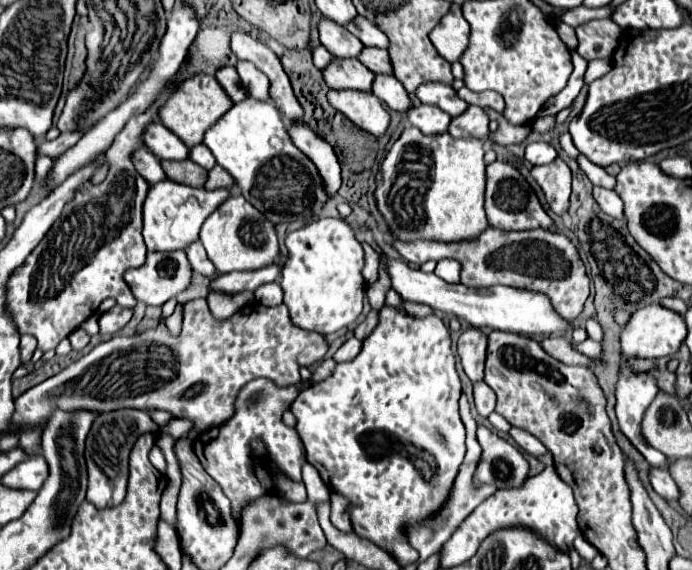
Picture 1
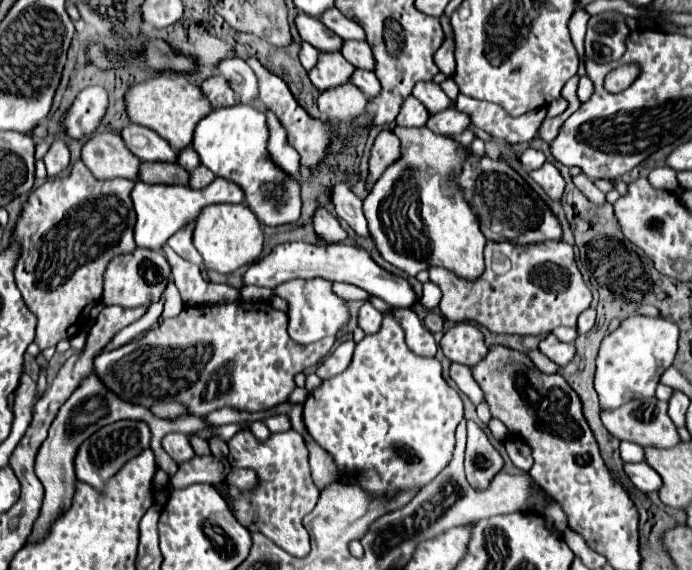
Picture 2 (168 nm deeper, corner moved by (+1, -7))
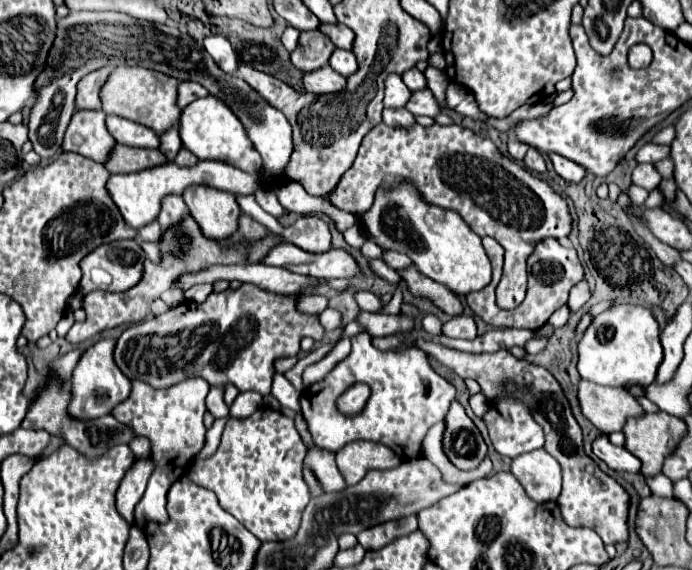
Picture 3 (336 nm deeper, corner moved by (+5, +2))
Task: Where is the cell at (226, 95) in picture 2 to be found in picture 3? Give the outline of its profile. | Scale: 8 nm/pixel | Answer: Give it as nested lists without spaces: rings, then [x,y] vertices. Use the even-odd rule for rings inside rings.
[[[184,81],[178,85],[178,107],[186,107],[188,103],[192,103],[194,99],[206,97],[208,91],[204,91],[204,87],[200,87],[200,83],[192,83],[192,81]]]

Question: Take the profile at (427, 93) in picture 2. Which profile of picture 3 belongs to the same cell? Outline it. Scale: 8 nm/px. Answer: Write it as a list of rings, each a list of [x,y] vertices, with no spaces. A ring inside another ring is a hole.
[[[412,67],[412,69],[404,71],[404,73],[402,73],[402,81],[406,83],[406,87],[408,87],[410,91],[426,89],[426,77],[424,77],[416,67]]]

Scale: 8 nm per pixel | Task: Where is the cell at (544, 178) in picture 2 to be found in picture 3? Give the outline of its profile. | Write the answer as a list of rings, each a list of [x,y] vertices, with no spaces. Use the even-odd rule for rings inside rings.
[[[530,147],[526,157],[524,157],[524,165],[530,169],[530,171],[536,171],[536,173],[546,173],[546,163],[540,155],[540,151],[536,147]]]

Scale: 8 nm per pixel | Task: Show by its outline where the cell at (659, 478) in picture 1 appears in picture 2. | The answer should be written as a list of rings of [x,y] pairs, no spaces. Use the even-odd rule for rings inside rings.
[[[642,462],[642,464],[624,464],[624,472],[632,480],[632,484],[646,494],[658,492],[662,488],[662,478],[646,462]]]

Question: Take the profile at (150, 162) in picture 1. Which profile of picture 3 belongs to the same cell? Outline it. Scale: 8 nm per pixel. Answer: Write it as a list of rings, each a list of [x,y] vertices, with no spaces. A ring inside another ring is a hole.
[[[74,111],[72,121],[64,133],[62,151],[72,151],[90,157],[96,163],[108,159],[108,151],[116,145],[104,127],[104,111]]]

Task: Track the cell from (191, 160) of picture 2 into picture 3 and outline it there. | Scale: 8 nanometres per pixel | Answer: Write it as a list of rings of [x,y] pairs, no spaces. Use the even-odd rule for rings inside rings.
[[[170,127],[168,131],[164,131],[160,135],[160,151],[166,155],[166,159],[174,159],[176,157],[176,151],[180,151],[182,143],[180,143],[180,135],[178,135],[178,129],[176,127]]]

